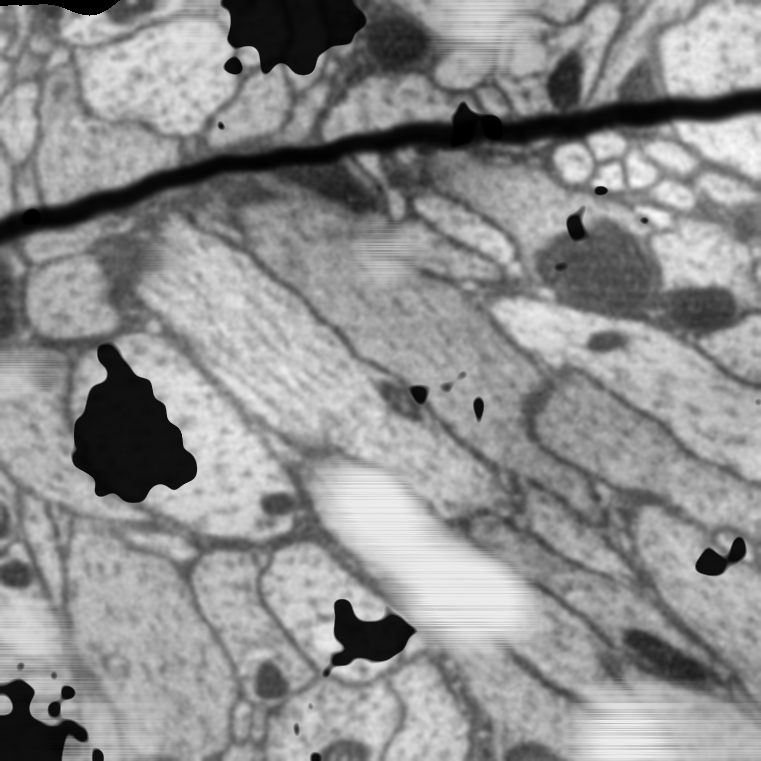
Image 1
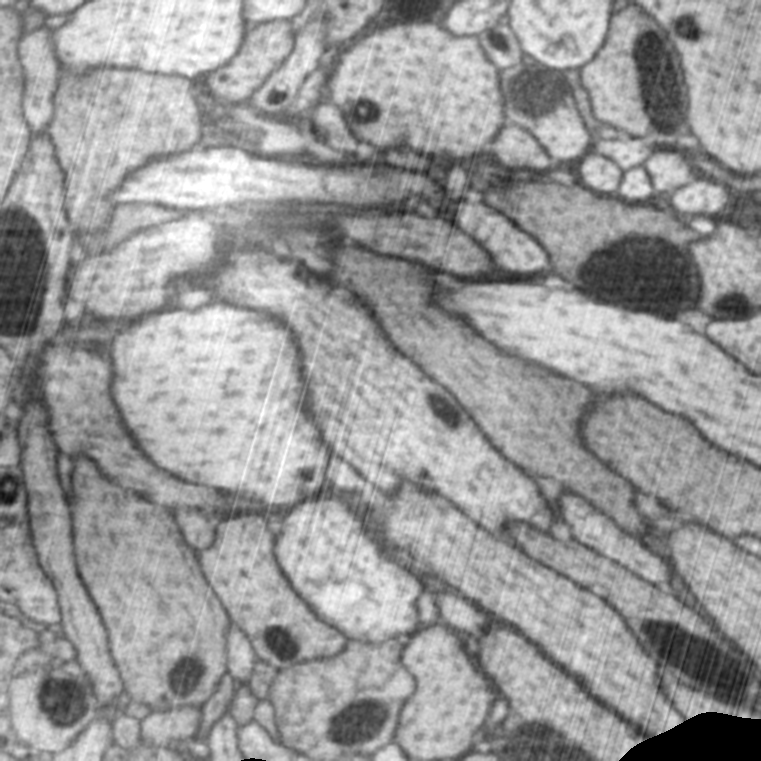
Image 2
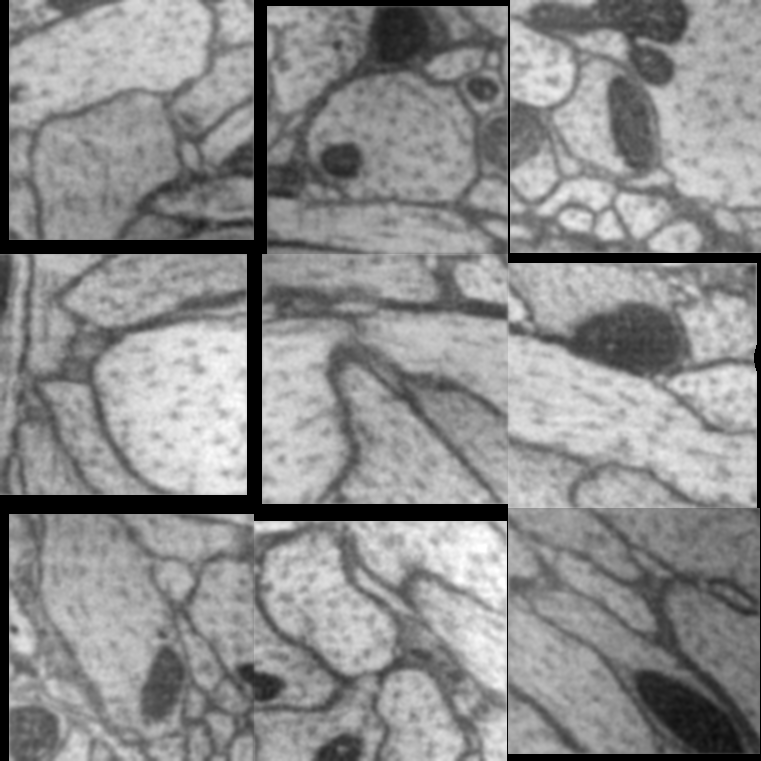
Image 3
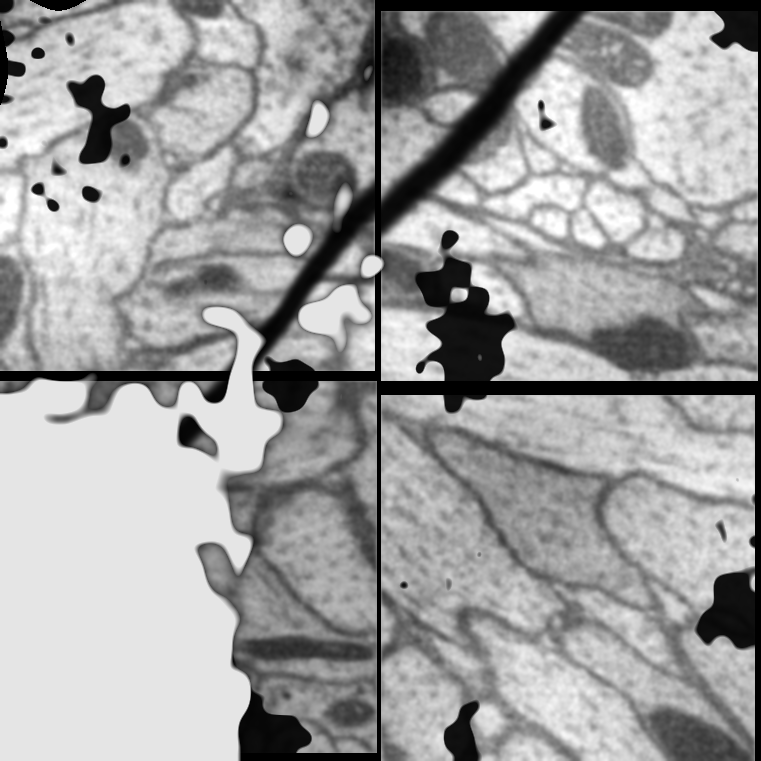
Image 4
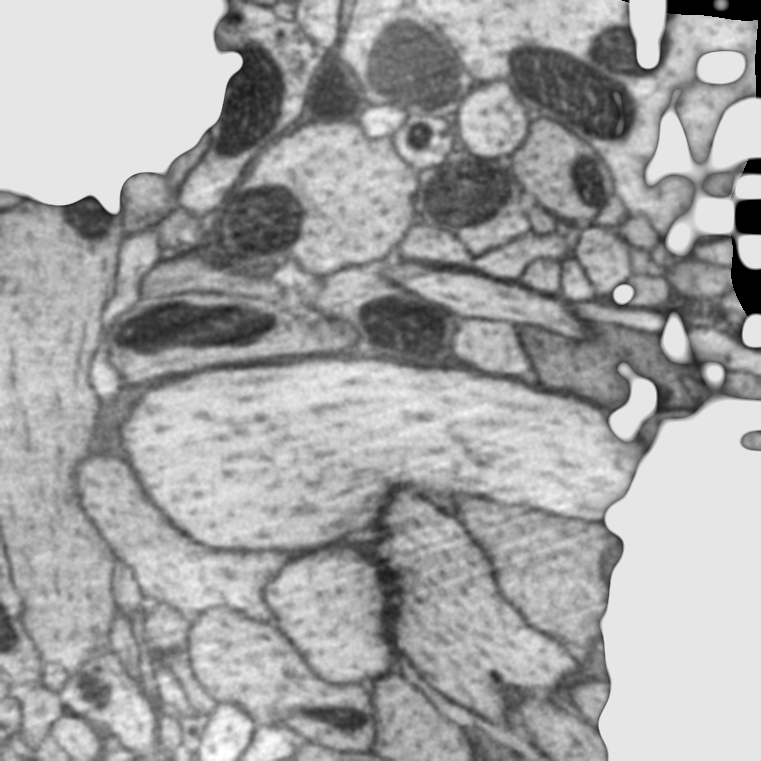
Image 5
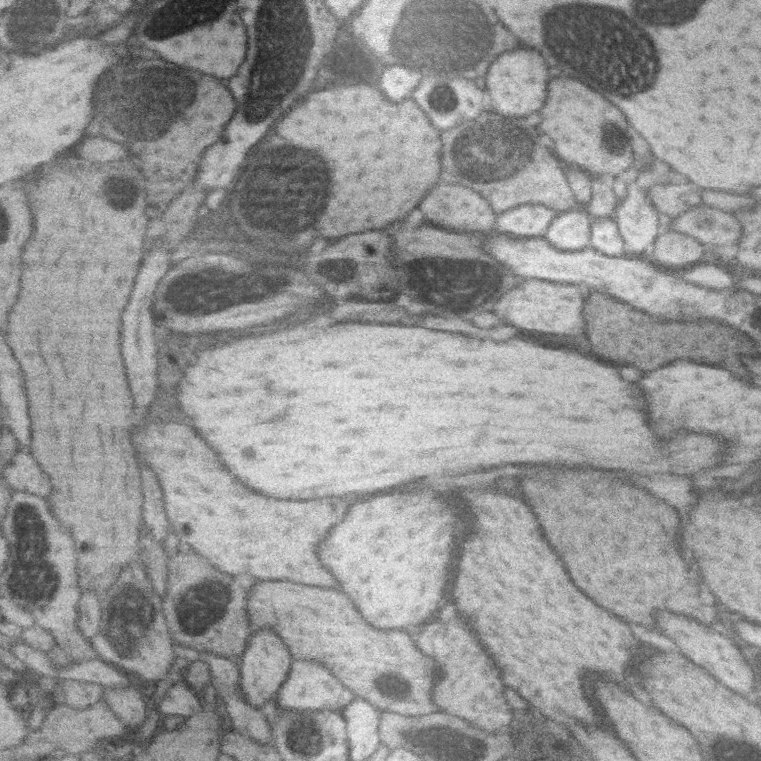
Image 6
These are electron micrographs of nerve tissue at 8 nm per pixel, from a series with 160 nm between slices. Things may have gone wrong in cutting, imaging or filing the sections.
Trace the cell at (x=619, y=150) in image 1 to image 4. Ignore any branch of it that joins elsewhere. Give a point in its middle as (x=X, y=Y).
(x=566, y=191)

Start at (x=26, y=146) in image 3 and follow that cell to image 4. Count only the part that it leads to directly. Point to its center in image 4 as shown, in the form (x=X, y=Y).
(x=4, y=224)

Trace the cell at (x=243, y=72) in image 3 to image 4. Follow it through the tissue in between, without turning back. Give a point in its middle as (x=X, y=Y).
(x=210, y=103)

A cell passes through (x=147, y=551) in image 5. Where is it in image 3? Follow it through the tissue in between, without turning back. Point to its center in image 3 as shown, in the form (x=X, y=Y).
(x=75, y=408)

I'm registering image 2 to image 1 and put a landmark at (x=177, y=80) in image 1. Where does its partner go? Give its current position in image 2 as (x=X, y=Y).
(x=201, y=23)

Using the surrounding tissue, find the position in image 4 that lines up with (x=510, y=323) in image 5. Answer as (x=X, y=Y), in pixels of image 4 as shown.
(x=518, y=272)

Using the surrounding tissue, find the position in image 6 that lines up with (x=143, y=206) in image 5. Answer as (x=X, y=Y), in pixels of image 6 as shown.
(x=173, y=163)

